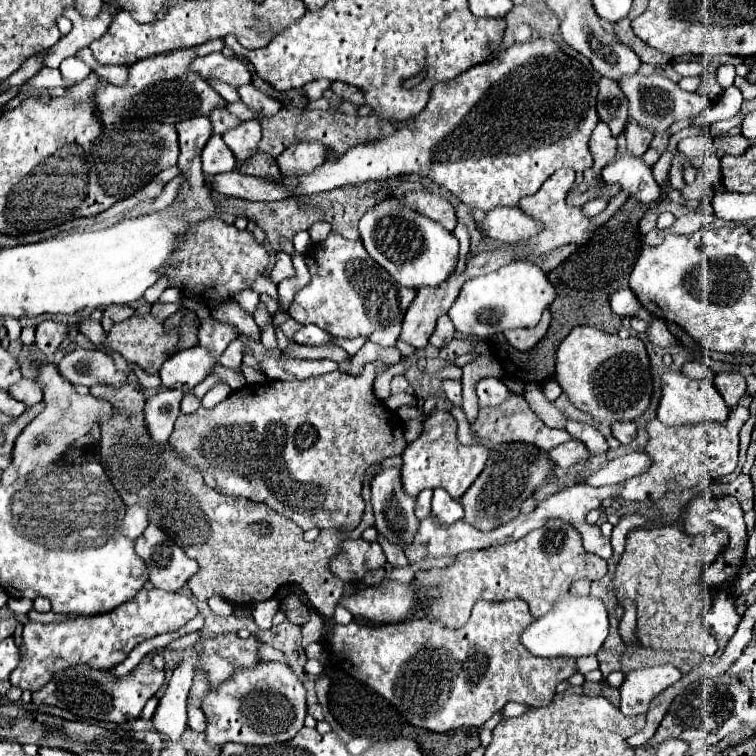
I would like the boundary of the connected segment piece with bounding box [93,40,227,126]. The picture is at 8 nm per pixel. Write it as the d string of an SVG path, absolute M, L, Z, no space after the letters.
M209 40L197 48L187 50L175 50L171 54L157 54L151 58L143 58L135 64L131 64L127 70L127 82L123 86L115 86L111 82L101 82L95 90L95 110L99 112L99 122L103 126L117 122L117 118L149 118L155 122L169 122L177 124L181 120L193 118L193 116L209 116L211 110L225 106L227 102L199 76L189 72L189 64L197 56L205 56L211 52L223 50L223 40Z

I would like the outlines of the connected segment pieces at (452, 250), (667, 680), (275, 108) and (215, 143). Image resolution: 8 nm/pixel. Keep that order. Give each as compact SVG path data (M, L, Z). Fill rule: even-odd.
M397 198L383 200L381 204L367 210L359 220L359 232L369 256L379 266L383 266L403 288L435 288L443 284L457 266L459 242L455 234L447 232L441 224L419 216L415 210L403 206Z
M647 666L625 674L625 682L621 684L621 706L619 710L625 716L647 714L649 704L655 696L659 696L665 688L675 684L681 678L681 672L671 666Z
M247 84L243 88L237 88L241 100L247 104L247 108L251 108L255 112L255 120L261 120L263 116L273 116L281 110L281 104L269 96L265 96L263 92L259 92L255 86Z
M211 136L211 140L203 148L203 174L215 176L221 172L235 170L235 156L231 156L231 150L227 144L223 144L221 136Z

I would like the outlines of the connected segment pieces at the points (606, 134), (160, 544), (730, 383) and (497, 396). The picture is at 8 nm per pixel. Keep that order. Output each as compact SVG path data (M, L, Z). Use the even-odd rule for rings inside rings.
M599 122L591 134L589 150L593 154L593 170L597 180L601 180L601 170L615 158L617 154L617 140L613 138L609 126L605 122Z
M147 526L135 540L135 554L143 558L149 570L149 582L167 592L177 592L197 572L197 562L187 558L185 552L155 526Z
M725 372L715 376L715 386L721 392L729 408L735 408L739 398L745 394L745 378L739 372Z
M487 376L477 382L477 396L479 406L499 406L507 396L507 386L499 378Z

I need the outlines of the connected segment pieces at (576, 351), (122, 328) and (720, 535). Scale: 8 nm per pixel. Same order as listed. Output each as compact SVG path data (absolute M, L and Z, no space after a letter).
M577 326L561 342L555 380L575 408L609 426L613 422L639 420L647 412L653 394L651 364L645 344L637 336L621 340L617 334L607 334L593 326Z
M151 314L141 318L141 316L131 316L125 322L119 322L113 326L113 330L107 334L107 344L115 350L119 350L127 362L137 362L141 368L145 368L151 374L157 374L161 364L175 352L177 344L177 332L167 332L161 320L155 320Z
M677 526L633 528L627 534L625 552L617 564L609 592L617 604L629 598L637 608L637 638L645 648L655 650L693 650L707 658L717 652L717 640L705 624L705 612L713 598L703 586L705 568L717 560L729 544L725 530L691 538Z

